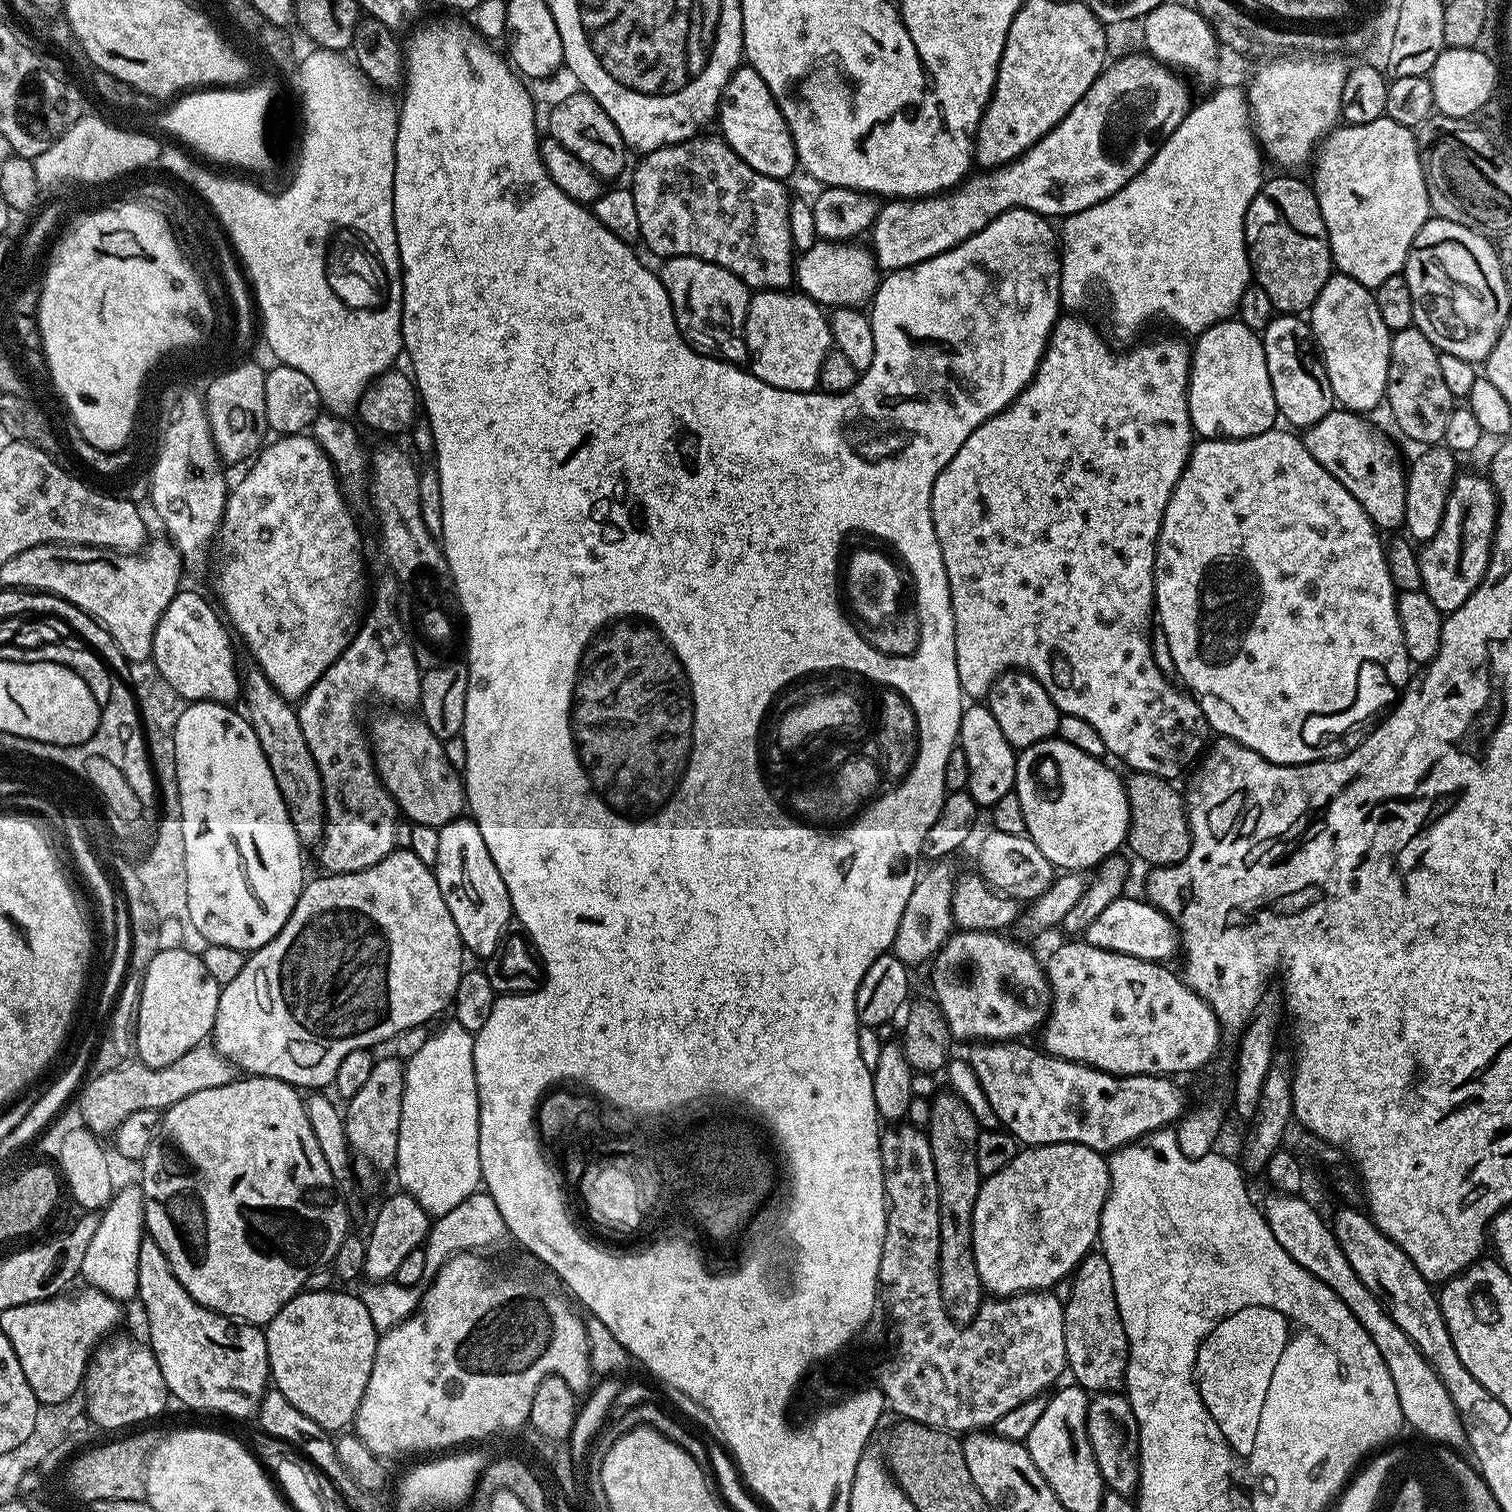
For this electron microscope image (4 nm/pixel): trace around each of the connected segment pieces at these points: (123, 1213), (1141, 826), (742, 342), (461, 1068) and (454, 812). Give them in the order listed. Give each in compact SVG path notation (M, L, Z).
M138 1186L124 1188L115 1193L109 1200L107 1208L99 1213L98 1230L94 1230L94 1238L90 1238L90 1246L86 1249L86 1258L82 1258L80 1276L86 1278L91 1287L105 1292L110 1298L121 1302L137 1299L138 1262L140 1247L146 1239L144 1226L144 1192Z
M1132 772L1127 777L1124 789L1128 795L1128 839L1126 848L1129 848L1134 855L1148 866L1171 866L1180 864L1190 854L1192 835L1188 825L1188 810L1185 797L1176 788L1172 788L1173 781L1163 776L1155 776L1149 772Z
M670 256L661 264L664 265L658 268L658 275L684 339L707 355L726 360L729 364L743 365L749 359L744 327L750 289L744 285L742 278L702 258Z
M449 1022L445 1028L433 1031L428 1041L414 1054L404 1066L404 1093L402 1094L402 1122L398 1126L398 1154L396 1155L396 1167L394 1176L400 1179L399 1187L408 1195L414 1197L428 1212L429 1217L445 1216L458 1206L466 1198L470 1198L472 1192L481 1187L482 1177L480 1174L480 1155L478 1154L478 1126L480 1125L480 1107L478 1106L478 1086L474 1078L474 1036L467 1032L463 1026L455 1022Z
M384 710L372 728L370 724L370 743L376 773L394 798L396 807L412 824L440 829L465 815L461 773L446 759L444 741L434 735L419 715L404 710Z

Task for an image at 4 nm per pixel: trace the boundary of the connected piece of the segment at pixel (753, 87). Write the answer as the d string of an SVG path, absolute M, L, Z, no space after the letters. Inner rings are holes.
M751 66L737 68L730 78L720 100L719 124L719 135L732 147L734 154L754 166L758 174L787 181L788 175L797 171L796 147L786 126L786 118L782 118L782 110L778 110L778 102L774 94L770 94L770 86L762 82L762 74L755 72Z

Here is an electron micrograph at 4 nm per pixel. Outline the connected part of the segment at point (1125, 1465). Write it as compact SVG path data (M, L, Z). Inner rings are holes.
M1102 1392L1088 1401L1086 1430L1107 1491L1131 1497L1140 1486L1140 1427L1127 1395Z

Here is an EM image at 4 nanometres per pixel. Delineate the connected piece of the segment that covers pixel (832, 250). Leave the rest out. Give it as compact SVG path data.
M817 241L816 245L799 255L794 278L805 296L824 308L863 307L879 288L880 270L875 256L867 248L844 242Z

